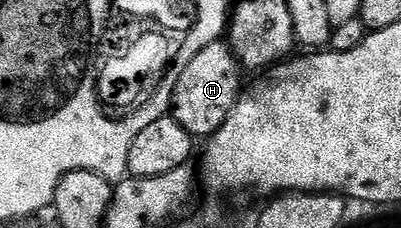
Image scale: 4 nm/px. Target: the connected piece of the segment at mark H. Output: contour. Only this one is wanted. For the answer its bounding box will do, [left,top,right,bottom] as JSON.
[171,41,243,140]

